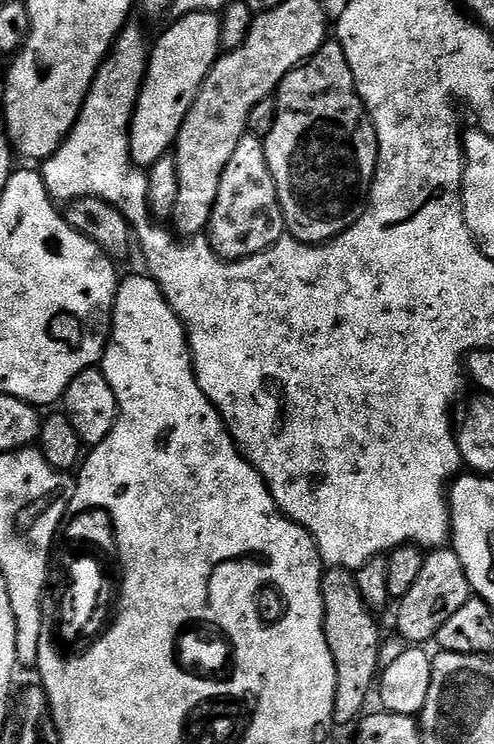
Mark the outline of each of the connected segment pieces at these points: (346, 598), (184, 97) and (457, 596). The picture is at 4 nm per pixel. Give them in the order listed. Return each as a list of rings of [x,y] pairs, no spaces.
[[[328,568],[325,571],[322,578],[322,602],[326,646],[330,646],[336,671],[332,722],[336,726],[352,723],[355,725],[369,707],[368,695],[371,692],[373,695],[374,685],[382,668],[379,664],[382,645],[380,628],[376,625],[377,617],[372,609],[366,606],[366,602],[362,602],[362,594],[358,594],[358,582],[349,569]]]
[[[191,12],[173,19],[173,24],[151,45],[144,85],[138,94],[132,123],[128,126],[130,154],[136,167],[148,169],[158,158],[173,151],[190,106],[204,89],[206,78],[222,54],[220,16],[214,12]]]
[[[448,546],[429,551],[424,558],[422,574],[418,574],[414,587],[395,605],[399,639],[412,646],[427,645],[427,640],[428,643],[435,641],[438,630],[442,630],[445,622],[460,607],[466,606],[472,595],[472,587],[456,551]]]

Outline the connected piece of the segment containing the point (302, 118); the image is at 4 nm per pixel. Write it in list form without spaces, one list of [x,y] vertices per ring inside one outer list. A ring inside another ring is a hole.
[[[329,38],[324,41],[324,45],[313,54],[305,64],[299,64],[286,78],[282,78],[279,88],[274,93],[276,101],[276,117],[274,126],[270,126],[270,134],[263,137],[264,149],[266,150],[266,162],[270,162],[270,174],[274,174],[274,186],[278,190],[278,202],[282,206],[284,215],[284,226],[287,235],[296,240],[301,240],[304,244],[325,244],[327,240],[333,240],[340,236],[364,213],[364,208],[368,204],[368,192],[372,188],[372,179],[376,177],[376,163],[378,162],[378,138],[372,125],[372,120],[368,117],[368,109],[365,108],[362,98],[356,89],[354,74],[350,70],[350,62],[346,62],[346,50],[342,50],[339,40]]]

